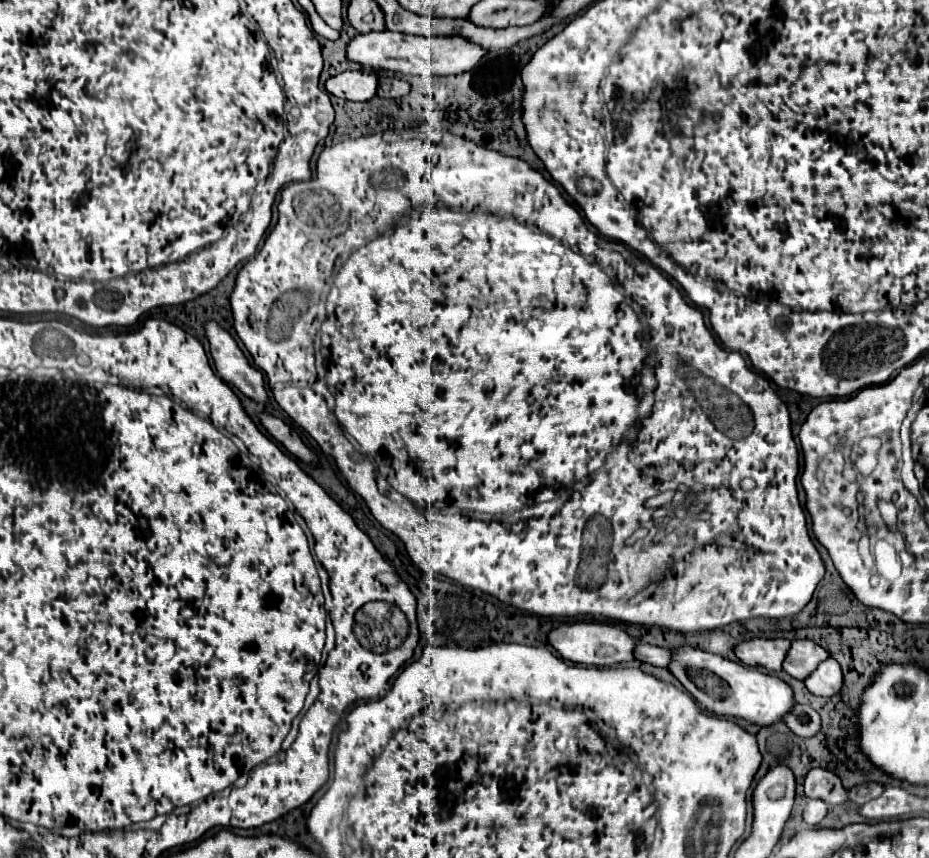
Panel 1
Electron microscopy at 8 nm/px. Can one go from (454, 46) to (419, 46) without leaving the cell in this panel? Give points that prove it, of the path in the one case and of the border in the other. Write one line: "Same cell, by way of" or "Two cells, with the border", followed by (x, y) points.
Same cell, by way of (437, 44)

